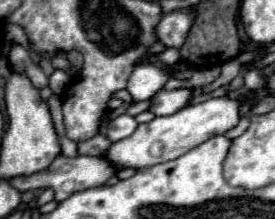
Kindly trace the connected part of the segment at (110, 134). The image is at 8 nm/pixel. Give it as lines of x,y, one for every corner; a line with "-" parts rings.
123,113
123,115
115,117
115,119
107,125
105,137
107,137
107,139
111,139
111,141
115,143
115,141
119,141
119,139
129,137
135,129
137,129
137,121
135,121
131,115

